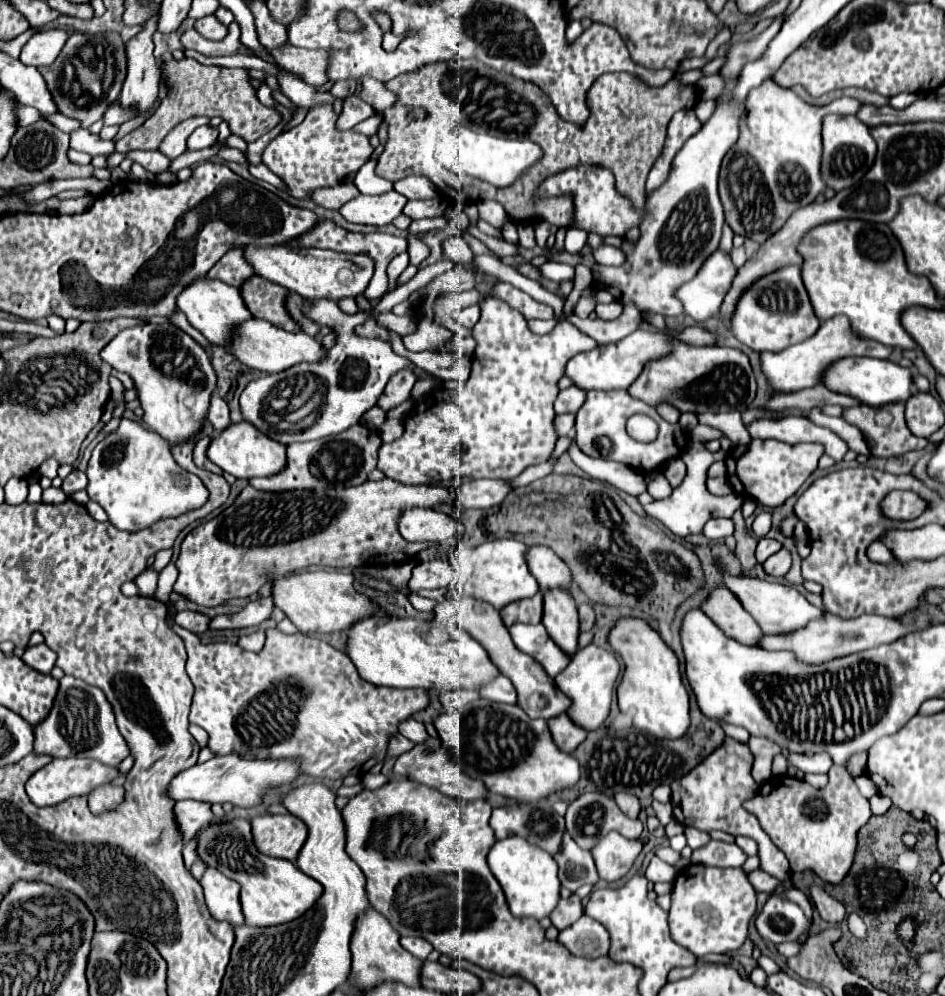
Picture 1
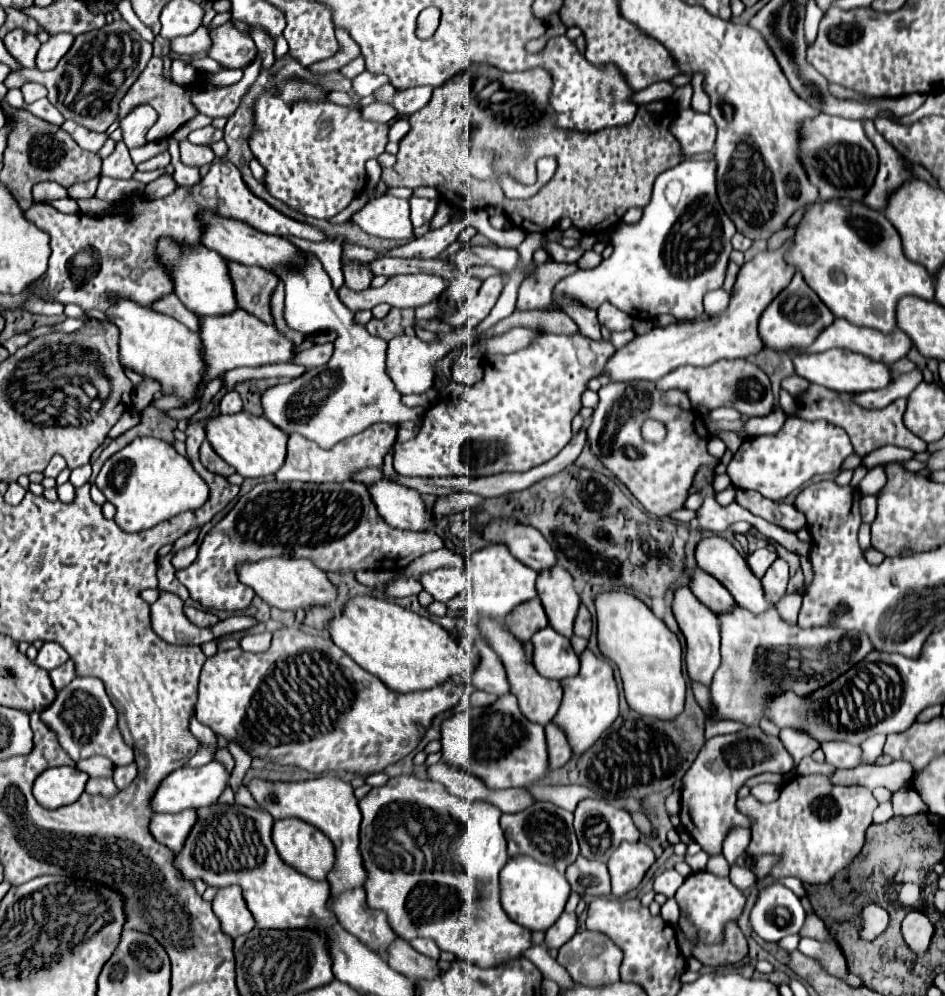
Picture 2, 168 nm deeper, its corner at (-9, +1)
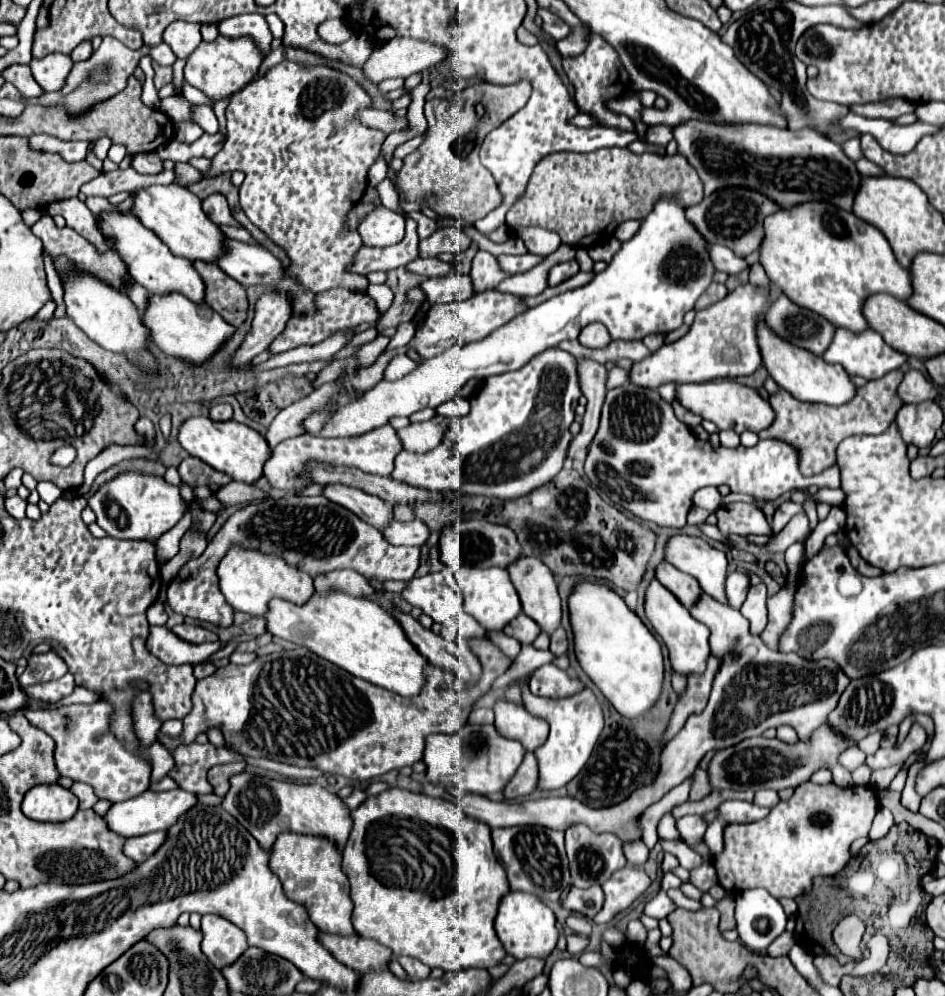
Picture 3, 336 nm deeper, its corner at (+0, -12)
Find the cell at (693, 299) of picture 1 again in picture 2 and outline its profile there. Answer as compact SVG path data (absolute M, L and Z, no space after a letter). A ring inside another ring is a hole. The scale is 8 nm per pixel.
M715 290L715 292L707 292L707 296L703 298L703 308L707 316L715 316L719 312L723 312L723 308L727 308L729 304L729 292L725 290Z

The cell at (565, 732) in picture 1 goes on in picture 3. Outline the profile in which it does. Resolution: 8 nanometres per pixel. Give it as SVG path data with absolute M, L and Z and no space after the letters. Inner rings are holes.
M526 753L522 765L518 767L514 779L510 781L510 785L506 785L504 789L504 797L506 799L516 799L516 797L524 797L530 795L532 791L538 789L538 759L534 753Z

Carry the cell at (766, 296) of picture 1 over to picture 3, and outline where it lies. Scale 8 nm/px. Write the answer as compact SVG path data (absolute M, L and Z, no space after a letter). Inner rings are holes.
M784 293L770 305L766 325L780 339L814 355L822 355L828 349L836 329L818 313L792 303Z

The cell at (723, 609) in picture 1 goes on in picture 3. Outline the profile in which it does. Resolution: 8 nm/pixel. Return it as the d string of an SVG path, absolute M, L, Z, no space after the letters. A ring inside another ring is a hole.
M662 563L656 569L656 579L676 595L676 599L686 607L692 609L694 603L698 603L700 595L702 595L702 587L698 585L698 581L692 575L686 575L682 571L678 571L674 565L670 563Z

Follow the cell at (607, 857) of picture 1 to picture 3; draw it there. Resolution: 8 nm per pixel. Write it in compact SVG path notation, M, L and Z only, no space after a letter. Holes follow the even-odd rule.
M626 865L624 869L614 871L612 877L606 883L602 883L606 899L594 921L608 923L614 915L630 907L650 887L650 883L652 883L650 877L640 867Z

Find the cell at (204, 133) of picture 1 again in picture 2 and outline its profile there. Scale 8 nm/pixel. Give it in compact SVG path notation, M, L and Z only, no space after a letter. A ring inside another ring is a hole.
M205 126L205 128L199 128L199 130L193 130L187 140L191 144L211 144L211 142L217 142L223 138L223 130L217 130L213 126Z

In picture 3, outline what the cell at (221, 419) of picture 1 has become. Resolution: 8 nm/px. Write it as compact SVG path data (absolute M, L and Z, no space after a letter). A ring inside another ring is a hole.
M220 403L220 405L210 407L212 421L228 421L228 419L232 419L232 415L234 415L234 411L232 411L230 403Z

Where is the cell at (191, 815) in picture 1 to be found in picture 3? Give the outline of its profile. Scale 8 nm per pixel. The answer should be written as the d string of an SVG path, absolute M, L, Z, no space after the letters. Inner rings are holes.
M148 833L142 837L132 837L132 839L126 839L124 853L130 859L142 863L158 849L158 845L162 845L162 841L166 841L166 833Z

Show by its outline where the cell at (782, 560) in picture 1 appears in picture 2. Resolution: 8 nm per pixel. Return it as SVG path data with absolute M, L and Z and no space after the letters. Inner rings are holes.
M777 558L777 560L769 566L769 570L765 572L765 576L761 578L765 598L771 600L773 604L779 602L781 596L785 596L787 580L789 580L789 566L787 566L785 560Z

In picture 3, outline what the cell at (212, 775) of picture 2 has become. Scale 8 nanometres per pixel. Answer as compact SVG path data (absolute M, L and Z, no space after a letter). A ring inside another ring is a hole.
M180 787L172 791L146 789L146 793L140 793L138 797L132 797L130 801L114 803L106 813L106 823L118 835L138 837L138 835L146 835L152 831L170 829L170 825L174 825L174 821L178 821L178 817L182 817L182 813L186 813L186 809L192 809L194 805L198 805L198 795L184 791Z

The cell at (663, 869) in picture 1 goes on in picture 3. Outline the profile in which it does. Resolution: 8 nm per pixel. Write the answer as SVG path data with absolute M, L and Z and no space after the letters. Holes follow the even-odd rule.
M658 891L644 907L644 913L654 917L654 919L664 919L668 917L668 913L672 913L676 909L676 905L670 901L670 897L666 895L666 891Z

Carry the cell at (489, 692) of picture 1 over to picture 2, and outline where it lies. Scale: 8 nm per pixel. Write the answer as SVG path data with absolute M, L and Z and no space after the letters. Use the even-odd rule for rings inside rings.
M475 640L475 648L477 648L479 664L471 672L471 684L477 690L491 692L491 694L497 694L497 696L507 694L509 684L507 684L505 668L503 668L499 656L483 640Z

